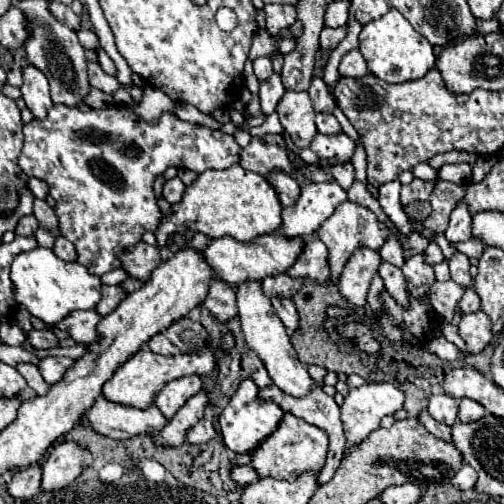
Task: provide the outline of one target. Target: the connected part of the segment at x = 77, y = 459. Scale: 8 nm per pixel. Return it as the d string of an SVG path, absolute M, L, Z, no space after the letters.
M74 441L56 445L42 465L42 489L54 491L70 485L84 469L84 453L86 449Z

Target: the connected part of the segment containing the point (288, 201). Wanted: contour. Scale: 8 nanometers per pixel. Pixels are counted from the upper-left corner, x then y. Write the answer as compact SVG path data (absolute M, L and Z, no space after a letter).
M276 171L276 173L266 175L266 179L268 179L268 183L276 189L278 199L280 199L282 205L294 205L294 203L296 203L298 195L300 195L300 185L296 183L294 177Z

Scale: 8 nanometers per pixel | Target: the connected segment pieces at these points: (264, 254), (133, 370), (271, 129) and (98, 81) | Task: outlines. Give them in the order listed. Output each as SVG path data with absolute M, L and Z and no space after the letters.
M276 233L260 235L250 243L242 243L234 237L220 237L220 239L212 239L210 245L204 249L204 259L212 267L212 271L216 273L218 279L222 279L230 285L240 285L248 279L260 281L268 275L284 273L296 261L296 257L302 253L302 247L304 247L302 239L286 239Z
M224 331L220 333L220 343L218 347L212 345L212 341L206 341L206 347L202 351L194 351L194 353L182 353L182 355L156 355L152 351L140 349L136 355L132 355L116 373L110 381L106 381L102 393L106 399L114 401L114 403L122 403L122 405L130 405L130 407L138 407L138 409L146 409L156 393L172 379L180 379L180 377L188 377L188 375L210 375L212 369L216 367L220 353L228 353L234 349L234 333L232 331Z
M272 113L272 115L268 117L268 121L264 121L262 125L258 125L258 127L248 127L248 133L250 133L252 137L266 135L266 133L282 133L282 125L280 125L280 121L278 121L278 115Z
M90 61L88 63L88 79L90 79L90 85L92 87L96 87L96 89L100 89L104 93L114 93L120 87L118 79L106 75L96 61Z

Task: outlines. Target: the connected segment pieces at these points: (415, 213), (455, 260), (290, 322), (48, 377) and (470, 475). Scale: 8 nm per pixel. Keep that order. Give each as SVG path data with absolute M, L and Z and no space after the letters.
M430 201L410 203L410 205L404 205L402 209L404 209L404 213L408 215L408 219L420 221L420 223L424 223L424 221L426 221L426 219L432 215L432 205L430 205Z
M456 251L456 253L448 259L448 263L450 263L450 275L452 275L452 279L454 279L456 283L460 283L462 287L472 287L472 277L470 277L470 273L468 273L468 269L470 269L468 257L466 257L464 253Z
M272 297L272 305L278 313L278 317L282 319L282 323L294 331L298 327L298 315L296 315L296 307L294 307L294 301L292 299L286 299L286 297Z
M44 357L44 359L38 363L38 369L40 369L44 381L46 381L48 385L54 385L54 383L58 383L58 381L64 377L66 369L68 369L72 363L74 363L74 361L68 359L68 357Z
M464 465L464 467L452 477L450 483L452 483L456 489L462 489L462 491L464 491L464 489L472 489L472 487L476 485L476 477L478 477L476 471L474 471L470 465Z

